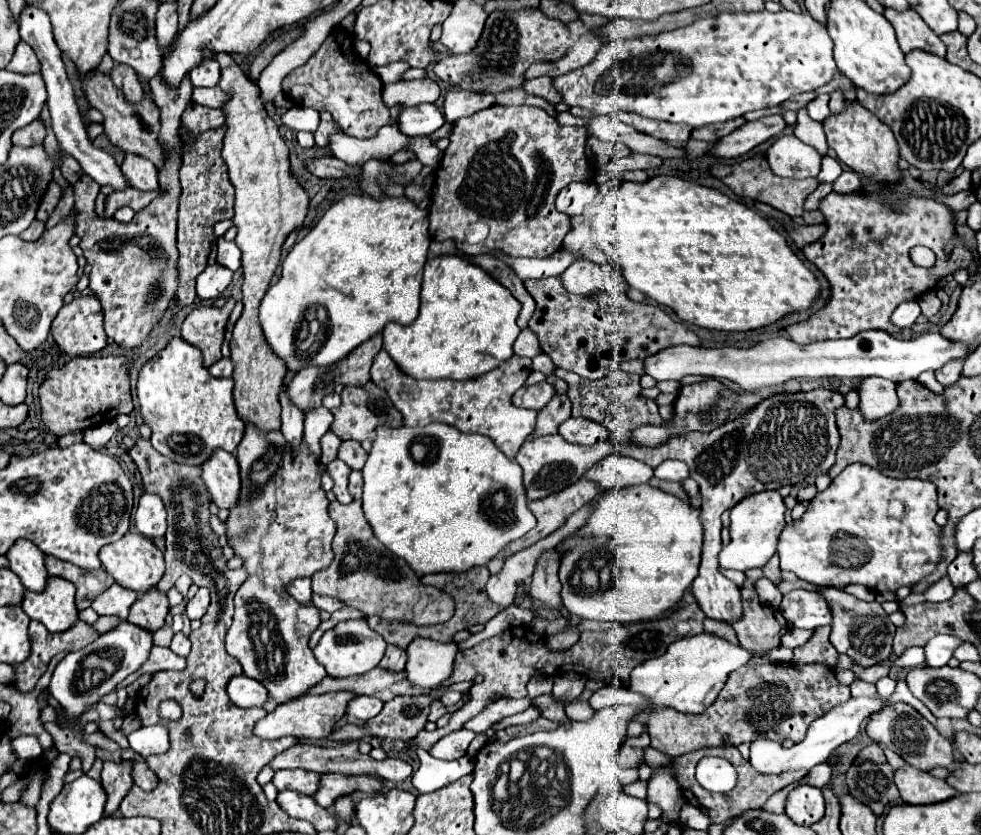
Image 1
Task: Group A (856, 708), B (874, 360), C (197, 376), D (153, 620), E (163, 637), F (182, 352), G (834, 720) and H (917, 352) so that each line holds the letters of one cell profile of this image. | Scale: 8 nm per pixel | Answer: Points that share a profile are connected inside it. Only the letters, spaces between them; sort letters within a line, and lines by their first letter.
A G
B H
C F
D
E

